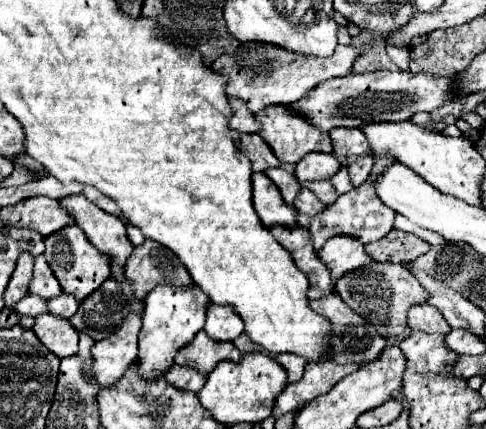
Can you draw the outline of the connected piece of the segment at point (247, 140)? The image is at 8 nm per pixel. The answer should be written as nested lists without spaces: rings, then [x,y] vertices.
[[[241,134],[241,148],[247,154],[247,158],[253,164],[253,172],[263,172],[267,168],[279,166],[277,156],[269,148],[269,144],[263,142],[261,134]]]

